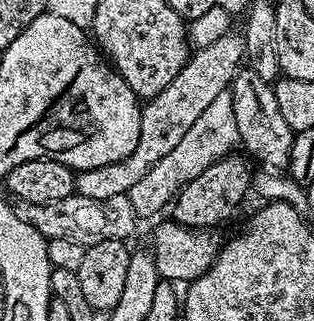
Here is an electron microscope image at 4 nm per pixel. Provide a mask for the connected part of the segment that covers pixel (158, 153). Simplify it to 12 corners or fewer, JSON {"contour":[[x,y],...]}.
{"contour":[[245,37],[198,47],[141,109],[135,150],[78,170],[76,194],[128,195],[232,84]]}

